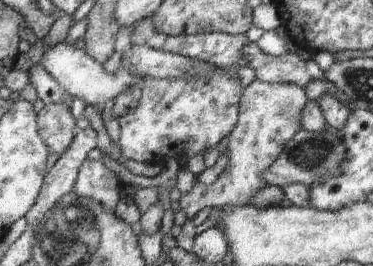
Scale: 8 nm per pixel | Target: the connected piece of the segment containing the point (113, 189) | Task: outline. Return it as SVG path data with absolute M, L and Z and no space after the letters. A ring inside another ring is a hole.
M88 158L79 168L74 191L81 197L94 199L113 213L118 200L128 197L124 183L114 171L102 162Z

